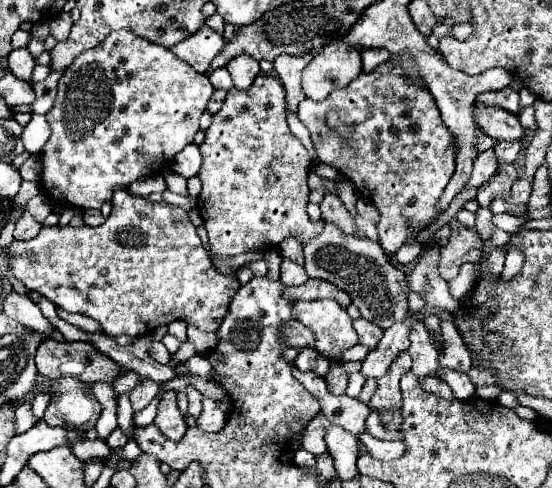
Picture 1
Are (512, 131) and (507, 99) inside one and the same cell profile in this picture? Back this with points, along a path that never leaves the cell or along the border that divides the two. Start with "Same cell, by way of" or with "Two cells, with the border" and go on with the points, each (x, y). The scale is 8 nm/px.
Two cells, with the border (476, 101), (479, 101), (480, 103), (485, 103), (489, 106), (502, 108), (503, 110), (510, 112), (511, 114), (517, 115)

